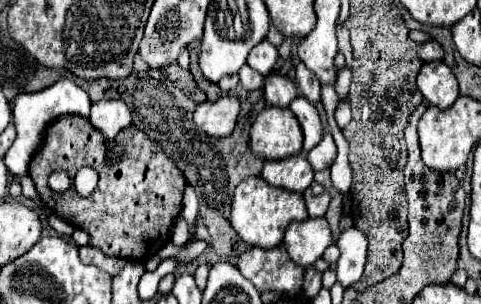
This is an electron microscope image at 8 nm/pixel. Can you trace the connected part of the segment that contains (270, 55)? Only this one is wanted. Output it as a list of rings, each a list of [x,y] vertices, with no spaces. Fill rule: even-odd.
[[[264,39],[264,41],[260,41],[258,45],[254,45],[254,49],[250,51],[250,55],[248,55],[248,65],[250,65],[252,69],[256,69],[258,73],[268,75],[268,73],[272,71],[272,67],[274,67],[276,59],[278,59],[276,47],[270,45],[270,43]]]

